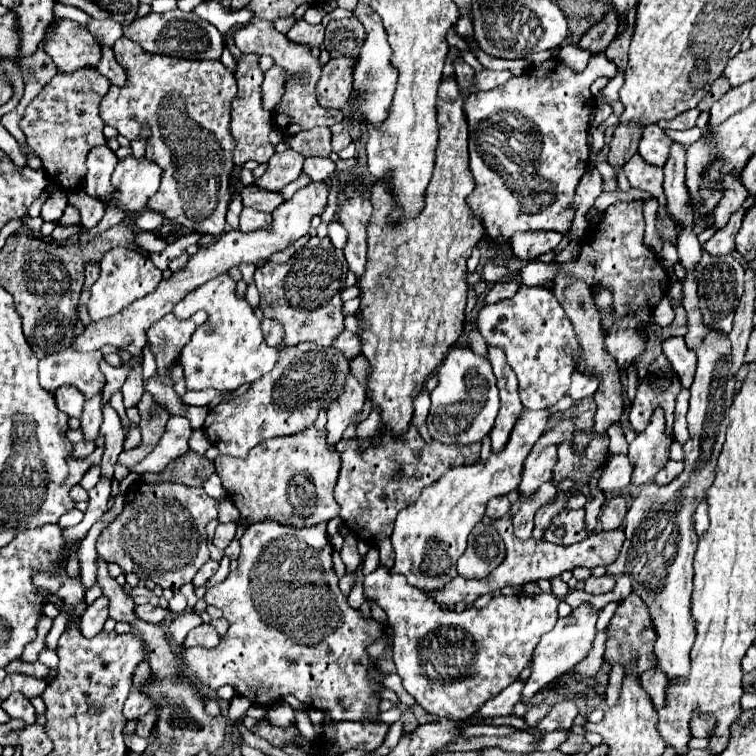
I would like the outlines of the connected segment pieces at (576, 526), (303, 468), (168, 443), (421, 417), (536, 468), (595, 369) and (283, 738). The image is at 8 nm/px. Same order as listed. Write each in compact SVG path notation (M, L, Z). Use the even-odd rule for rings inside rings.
M562 511L558 519L554 519L544 534L544 539L558 545L571 545L576 541L582 541L588 537L588 531L584 527L584 511ZM564 527L564 537L557 537L555 529Z
M320 411L316 423L292 437L266 439L256 445L246 459L218 455L216 473L232 497L242 517L250 523L272 519L286 527L312 527L340 515L334 499L336 475L340 473L340 455L326 445L326 413Z
M172 415L166 423L164 435L160 439L160 443L156 445L156 449L138 465L132 467L132 471L136 473L162 473L166 469L166 465L174 459L178 459L180 455L188 453L188 439L192 435L192 427L190 421L182 415Z
M422 389L420 395L414 399L414 417L412 417L412 423L416 425L416 429L422 435L422 439L426 443L432 443L432 437L426 431L426 415L428 415L428 409L430 409L430 391L428 389Z
M564 421L556 427L552 427L548 433L544 433L536 445L532 447L528 459L526 459L526 465L524 465L524 471L522 471L522 479L520 479L520 487L518 487L518 503L512 505L510 509L510 515L518 515L522 503L526 499L532 499L536 489L546 481L546 479L552 479L552 469L556 465L556 447L558 443L562 441L568 441L572 439L572 423L570 421Z
M556 275L556 287L554 287L554 295L560 301L560 305L564 307L566 315L570 317L576 337L584 349L584 357L580 359L580 367L578 371L582 375L592 375L592 379L598 381L598 391L594 395L594 401L598 405L596 411L596 425L594 425L594 433L602 435L610 423L618 421L622 411L624 411L624 399L622 399L622 385L620 385L620 369L616 367L616 361L612 359L612 355L608 355L608 351L604 351L604 333L600 327L600 315L594 309L594 299L592 299L592 289L582 281L582 279L572 279L570 275Z
M262 719L260 725L254 729L254 733L260 735L260 737L264 737L264 739L268 739L272 745L280 747L282 743L294 741L294 735L296 735L298 731L296 731L296 729L280 729L280 727L272 727L272 725L268 725L266 719Z

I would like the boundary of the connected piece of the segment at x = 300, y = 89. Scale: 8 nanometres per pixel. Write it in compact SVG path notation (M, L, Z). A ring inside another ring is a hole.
M252 17L246 25L242 25L236 31L236 47L244 53L258 53L258 55L270 55L274 59L276 65L280 65L282 69L286 69L286 93L282 97L282 103L276 107L274 111L274 123L278 125L278 129L286 135L294 135L298 131L304 129L312 129L316 125L322 127L330 127L334 123L340 123L344 119L342 111L338 109L324 109L318 105L316 95L314 95L314 87L320 79L320 65L318 65L318 55L320 49L312 47L312 45L296 45L290 43L282 33L278 33L274 29L274 25L270 21L264 19L256 19Z

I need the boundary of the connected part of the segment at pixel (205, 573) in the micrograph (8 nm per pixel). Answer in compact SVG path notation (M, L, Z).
M210 559L210 561L208 561L208 563L204 563L204 567L196 573L196 577L194 577L194 581L192 581L192 583L194 583L196 587L202 587L202 585L204 585L204 583L206 583L206 581L216 573L216 571L218 571L218 563Z

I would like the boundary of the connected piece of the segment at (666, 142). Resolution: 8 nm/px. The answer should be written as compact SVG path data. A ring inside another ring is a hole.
M652 123L652 125L644 127L644 131L642 131L642 137L640 137L640 143L638 143L638 153L648 163L662 167L668 159L670 143L672 143L672 139L658 125Z

